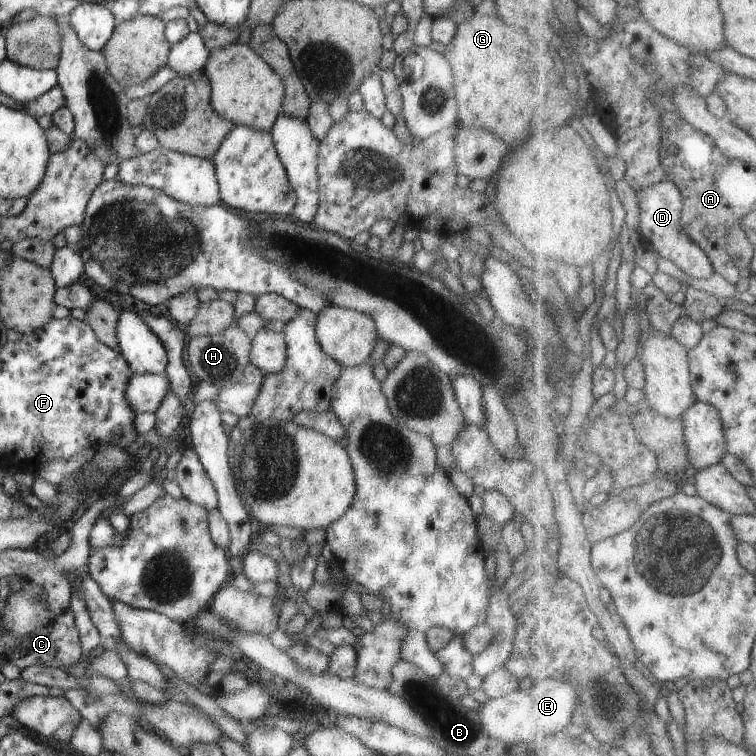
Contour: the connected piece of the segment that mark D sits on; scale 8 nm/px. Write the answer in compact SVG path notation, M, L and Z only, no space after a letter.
M674 181L660 182L659 185L639 190L640 206L642 208L641 226L648 244L652 244L655 250L664 258L673 261L681 270L694 278L712 278L717 270L708 252L700 246L687 230L684 230L683 190Z

